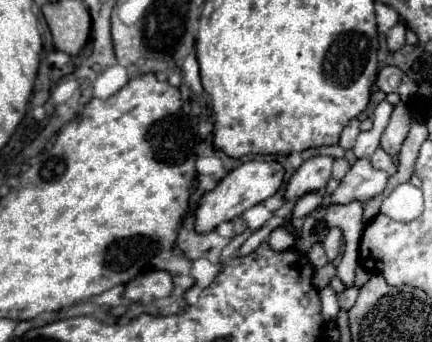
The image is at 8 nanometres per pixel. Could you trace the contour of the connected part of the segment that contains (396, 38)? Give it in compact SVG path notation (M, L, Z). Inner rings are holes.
M398 22L394 28L388 30L386 34L386 42L388 42L388 48L390 50L400 50L406 42L404 42L404 36L406 36L406 26L402 22Z

